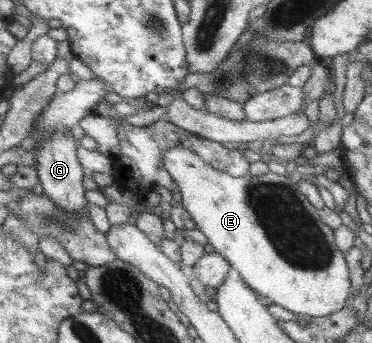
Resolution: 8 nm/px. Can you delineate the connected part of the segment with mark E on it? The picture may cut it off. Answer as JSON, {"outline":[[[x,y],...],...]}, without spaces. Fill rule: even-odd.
{"outline":[[[169,147],[167,151],[163,152],[162,159],[164,168],[167,173],[173,178],[173,181],[178,187],[178,191],[181,194],[182,205],[187,210],[187,213],[191,215],[191,219],[195,221],[197,229],[205,234],[208,239],[209,245],[213,247],[213,251],[222,255],[229,263],[232,271],[237,273],[240,277],[255,293],[267,297],[274,305],[280,305],[283,309],[290,311],[296,315],[310,316],[311,318],[321,318],[332,315],[339,311],[339,309],[345,306],[347,303],[347,297],[351,291],[350,271],[347,267],[347,262],[344,259],[344,253],[337,249],[335,243],[334,231],[327,227],[326,223],[320,218],[319,210],[307,201],[305,195],[300,192],[297,186],[297,177],[282,176],[269,171],[261,176],[250,176],[250,174],[235,177],[233,175],[227,175],[222,171],[217,171],[214,167],[211,167],[209,163],[205,163],[194,151],[185,147]]]}

